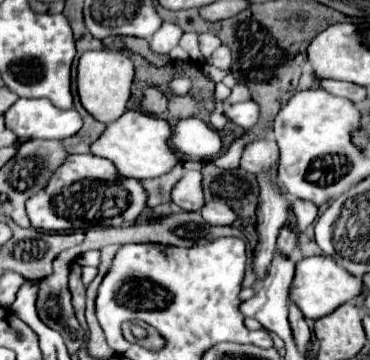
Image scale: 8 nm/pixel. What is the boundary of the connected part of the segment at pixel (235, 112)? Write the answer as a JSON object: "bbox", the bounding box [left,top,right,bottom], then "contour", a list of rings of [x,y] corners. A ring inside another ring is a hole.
{"bbox":[225,100,259,128],"contour":[[[253,100],[237,102],[237,104],[231,104],[229,108],[225,108],[225,118],[241,128],[249,128],[257,122],[259,108],[257,108],[257,104],[253,104]]]}

